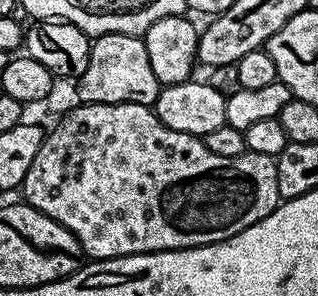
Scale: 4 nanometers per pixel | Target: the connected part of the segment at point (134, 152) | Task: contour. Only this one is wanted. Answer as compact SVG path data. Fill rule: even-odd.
M81 103L74 111L69 111L46 134L39 153L35 153L35 161L31 161L31 169L27 169L27 177L23 184L24 202L34 207L39 213L51 217L59 225L63 225L79 241L90 260L118 259L128 255L146 255L152 251L178 251L188 247L202 247L218 243L224 239L235 237L235 233L243 233L255 221L263 221L267 213L271 213L282 202L279 193L279 180L275 178L277 160L271 155L260 155L246 150L239 157L218 157L207 149L204 138L187 133L175 133L175 129L167 129L163 121L153 112L152 107L135 105L134 103L116 103L103 105L102 103Z

